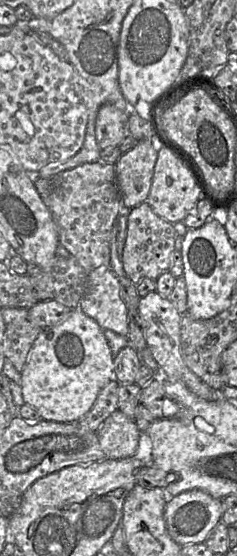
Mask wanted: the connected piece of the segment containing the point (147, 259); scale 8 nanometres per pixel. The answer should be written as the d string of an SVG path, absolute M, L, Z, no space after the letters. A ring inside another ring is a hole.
M147 202L131 209L121 261L126 276L134 285L144 278L156 281L163 273L169 272L171 257L175 251L175 238L173 224L156 215Z

